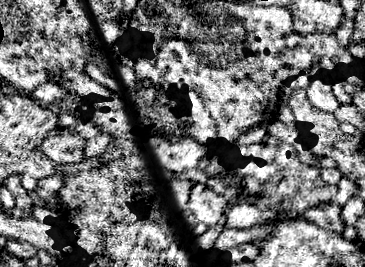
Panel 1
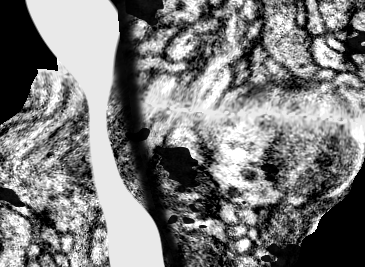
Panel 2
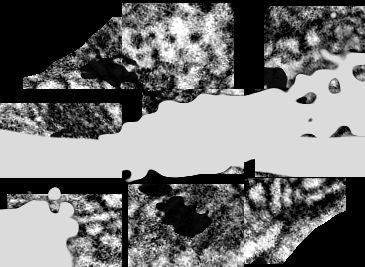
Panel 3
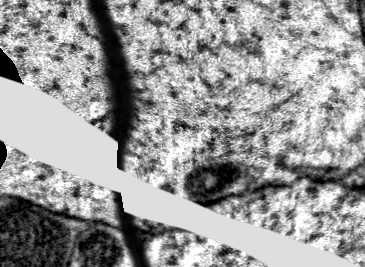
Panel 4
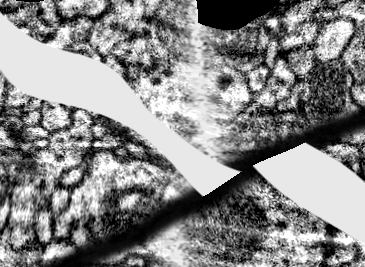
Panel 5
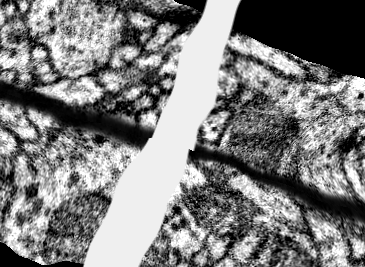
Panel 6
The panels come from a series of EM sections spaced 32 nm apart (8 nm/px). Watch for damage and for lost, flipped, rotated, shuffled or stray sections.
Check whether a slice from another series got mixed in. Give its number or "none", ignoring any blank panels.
4

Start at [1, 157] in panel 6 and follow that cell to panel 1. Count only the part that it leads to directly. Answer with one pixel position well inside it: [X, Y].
[320, 95]

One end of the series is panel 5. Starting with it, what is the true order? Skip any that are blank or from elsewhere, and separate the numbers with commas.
5, 1, 2, 3, 6

